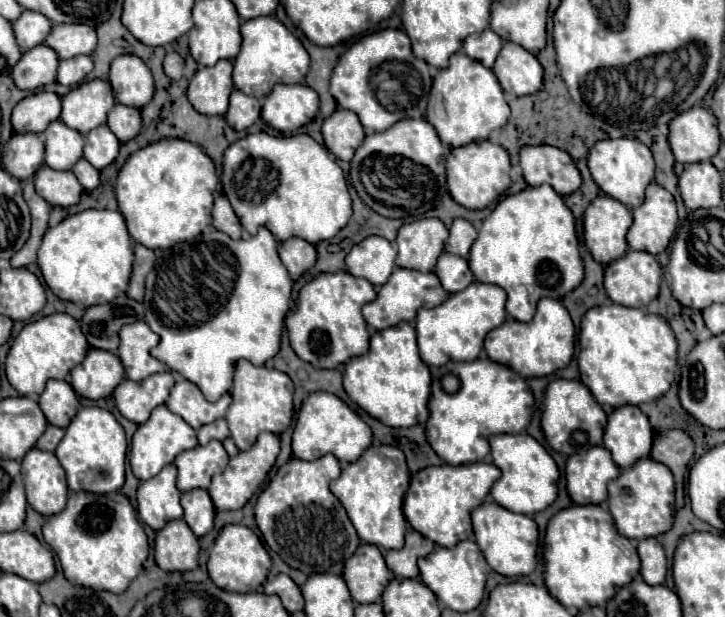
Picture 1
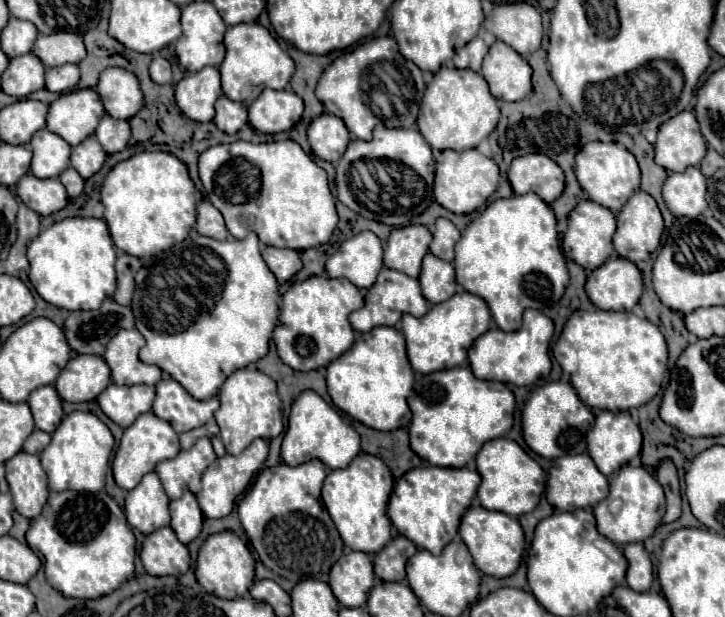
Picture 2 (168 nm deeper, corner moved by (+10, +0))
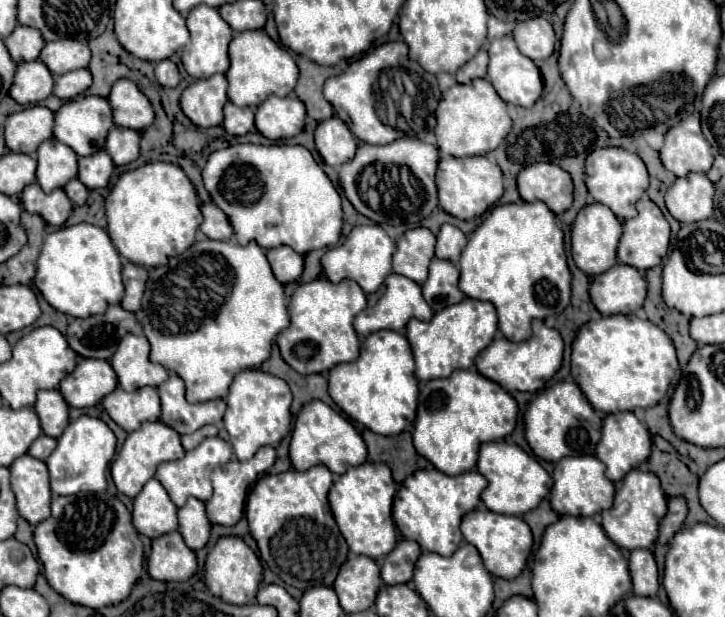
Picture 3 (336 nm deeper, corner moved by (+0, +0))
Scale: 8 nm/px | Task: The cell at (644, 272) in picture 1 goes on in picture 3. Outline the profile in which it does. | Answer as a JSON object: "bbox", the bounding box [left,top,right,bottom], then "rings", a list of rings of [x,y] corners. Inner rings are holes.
{"bbox":[590,264,646,314],"rings":[[[614,264],[596,276],[590,286],[590,298],[600,314],[634,314],[646,300],[646,280],[628,264]]]}

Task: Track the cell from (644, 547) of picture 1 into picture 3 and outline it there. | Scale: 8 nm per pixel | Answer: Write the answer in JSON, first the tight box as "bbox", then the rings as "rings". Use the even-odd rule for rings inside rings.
{"bbox":[630,548,660,598],"rings":[[[636,548],[630,554],[630,574],[634,584],[634,594],[638,596],[650,596],[654,598],[660,586],[658,580],[658,568],[652,550]]]}

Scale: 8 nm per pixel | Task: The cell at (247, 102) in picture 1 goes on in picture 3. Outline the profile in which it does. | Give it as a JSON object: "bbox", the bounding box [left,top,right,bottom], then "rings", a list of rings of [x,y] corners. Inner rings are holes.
{"bbox":[224,102,254,136],"rings":[[[228,102],[224,106],[224,128],[232,136],[244,136],[254,130],[254,112],[248,106],[236,106]]]}

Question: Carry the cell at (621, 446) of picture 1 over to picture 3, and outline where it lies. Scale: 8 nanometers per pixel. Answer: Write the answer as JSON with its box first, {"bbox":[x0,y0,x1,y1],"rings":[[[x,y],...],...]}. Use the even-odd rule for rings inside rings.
{"bbox":[596,412,650,482],"rings":[[[616,412],[604,418],[602,426],[602,438],[596,446],[596,456],[606,464],[606,476],[616,482],[626,476],[632,468],[638,468],[648,456],[650,456],[650,432],[640,424],[640,420],[634,416],[634,412]]]}

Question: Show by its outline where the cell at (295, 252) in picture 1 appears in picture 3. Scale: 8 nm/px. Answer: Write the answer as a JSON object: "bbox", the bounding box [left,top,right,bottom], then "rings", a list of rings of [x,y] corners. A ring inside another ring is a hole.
{"bbox":[266,246,304,284],"rings":[[[278,246],[278,248],[268,250],[266,256],[268,256],[268,262],[270,262],[270,266],[272,266],[274,276],[276,276],[282,284],[296,282],[296,280],[300,278],[302,268],[304,268],[304,256],[296,254],[292,248]]]}

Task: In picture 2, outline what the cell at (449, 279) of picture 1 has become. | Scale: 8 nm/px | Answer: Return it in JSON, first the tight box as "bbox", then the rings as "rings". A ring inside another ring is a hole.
{"bbox":[418,252,456,304],"rings":[[[430,252],[422,260],[422,272],[418,278],[422,286],[422,296],[430,304],[438,304],[448,300],[456,294],[456,278],[454,278],[454,266],[450,262],[444,262]]]}

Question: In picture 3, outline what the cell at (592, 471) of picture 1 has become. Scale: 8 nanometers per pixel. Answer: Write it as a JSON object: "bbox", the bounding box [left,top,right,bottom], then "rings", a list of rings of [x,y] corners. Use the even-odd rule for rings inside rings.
{"bbox":[550,456,614,516],"rings":[[[566,456],[562,458],[552,472],[554,486],[550,490],[550,504],[558,514],[570,516],[594,516],[610,508],[614,500],[614,484],[606,480],[602,462],[596,456]]]}

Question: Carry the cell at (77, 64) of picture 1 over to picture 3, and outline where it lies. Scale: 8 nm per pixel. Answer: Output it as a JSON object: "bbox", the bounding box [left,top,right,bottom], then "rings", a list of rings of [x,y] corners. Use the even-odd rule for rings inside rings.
{"bbox":[54,68,92,100],"rings":[[[86,68],[82,70],[74,70],[74,72],[66,72],[62,76],[56,78],[54,82],[54,94],[62,100],[72,100],[78,94],[84,94],[92,84],[92,76]]]}

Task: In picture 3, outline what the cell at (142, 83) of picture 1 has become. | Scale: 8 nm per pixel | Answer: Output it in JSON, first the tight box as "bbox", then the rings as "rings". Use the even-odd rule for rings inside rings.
{"bbox":[108,80,154,132],"rings":[[[132,80],[114,82],[108,102],[112,106],[114,122],[118,126],[142,132],[154,120],[154,110],[148,96]]]}

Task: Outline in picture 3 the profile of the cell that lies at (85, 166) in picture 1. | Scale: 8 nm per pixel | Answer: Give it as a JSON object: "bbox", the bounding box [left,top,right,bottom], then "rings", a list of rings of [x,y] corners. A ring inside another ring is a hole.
{"bbox":[64,178,90,206],"rings":[[[72,178],[72,180],[64,186],[64,192],[68,194],[68,198],[70,198],[76,206],[84,206],[90,190],[88,190],[88,188],[78,180],[78,178]]]}

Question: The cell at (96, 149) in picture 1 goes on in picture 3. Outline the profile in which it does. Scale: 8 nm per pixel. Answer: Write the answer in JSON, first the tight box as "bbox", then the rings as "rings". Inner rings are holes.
{"bbox":[78,150,114,188],"rings":[[[106,150],[96,152],[94,156],[82,156],[78,160],[78,180],[86,184],[86,188],[104,188],[110,180],[114,164]]]}

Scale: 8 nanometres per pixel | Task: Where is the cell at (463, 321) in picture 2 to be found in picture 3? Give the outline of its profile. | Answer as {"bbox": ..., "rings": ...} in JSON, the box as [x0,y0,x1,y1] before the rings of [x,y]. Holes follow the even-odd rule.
{"bbox":[406,298,498,380],"rings":[[[464,298],[462,304],[454,304],[454,308],[444,308],[436,312],[430,322],[410,320],[406,324],[406,338],[412,344],[414,360],[416,360],[416,378],[432,380],[452,376],[454,370],[468,370],[474,366],[476,354],[486,348],[498,328],[496,308],[490,302]]]}

